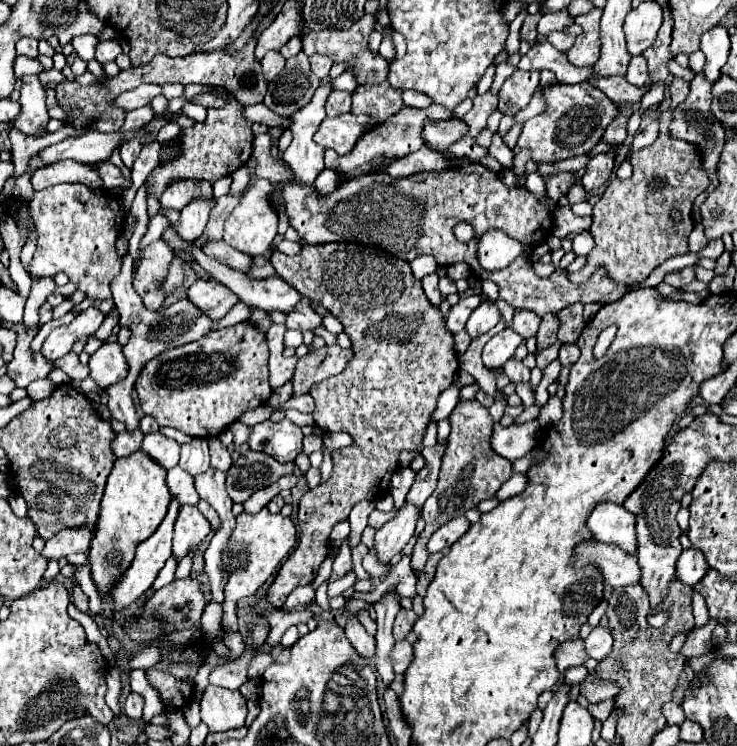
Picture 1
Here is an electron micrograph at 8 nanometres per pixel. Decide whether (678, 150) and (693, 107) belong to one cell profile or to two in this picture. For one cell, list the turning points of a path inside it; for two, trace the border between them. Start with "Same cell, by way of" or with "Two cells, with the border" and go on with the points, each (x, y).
Two cells, with the border (690, 88), (685, 102), (682, 102), (674, 110), (673, 123), (671, 123), (669, 131), (674, 138), (693, 142), (700, 149)

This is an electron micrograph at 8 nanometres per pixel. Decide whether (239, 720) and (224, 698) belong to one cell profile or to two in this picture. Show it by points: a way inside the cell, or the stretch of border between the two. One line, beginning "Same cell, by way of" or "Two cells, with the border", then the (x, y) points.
Same cell, by way of (232, 709)

